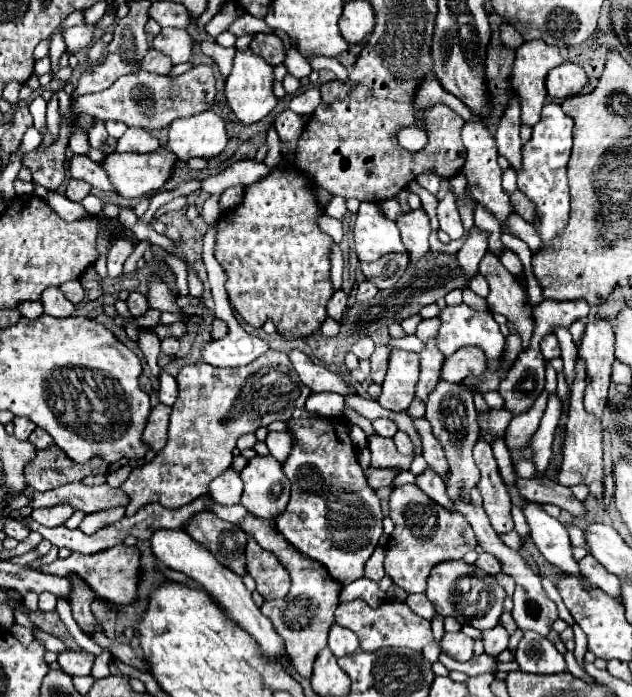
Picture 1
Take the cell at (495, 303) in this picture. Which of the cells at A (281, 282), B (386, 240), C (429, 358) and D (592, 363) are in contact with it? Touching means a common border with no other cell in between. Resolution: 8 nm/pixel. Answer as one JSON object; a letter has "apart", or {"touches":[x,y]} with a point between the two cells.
{"A":"apart","B":"apart","C":"apart","D":"apart"}

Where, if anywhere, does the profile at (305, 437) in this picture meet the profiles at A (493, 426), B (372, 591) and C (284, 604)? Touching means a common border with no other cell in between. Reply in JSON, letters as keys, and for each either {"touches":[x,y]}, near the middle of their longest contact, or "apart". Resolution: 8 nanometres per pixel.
{"A":"apart","B":{"touches":[353,579]},"C":{"touches":[306,555]}}

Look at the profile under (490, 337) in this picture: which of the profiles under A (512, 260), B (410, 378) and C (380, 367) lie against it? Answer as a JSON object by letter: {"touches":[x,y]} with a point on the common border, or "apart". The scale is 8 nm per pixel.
{"A":"apart","B":"apart","C":"apart"}

